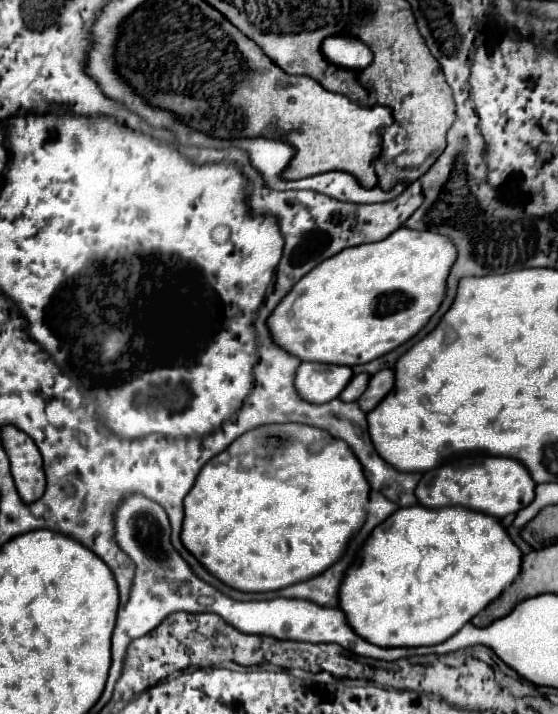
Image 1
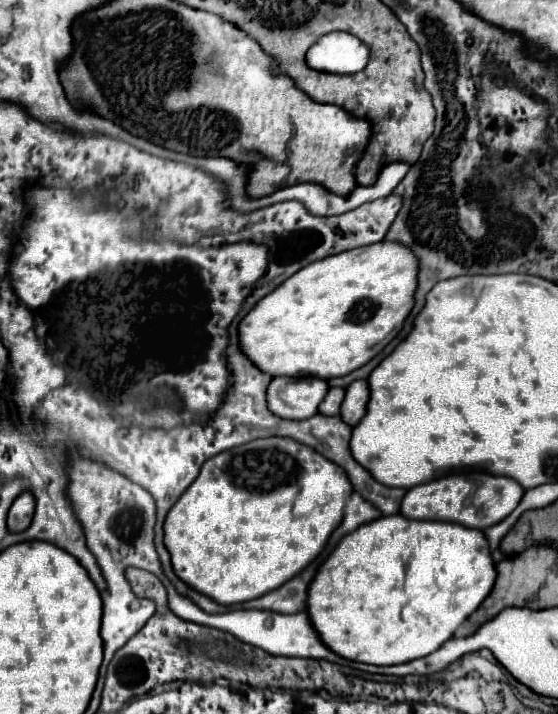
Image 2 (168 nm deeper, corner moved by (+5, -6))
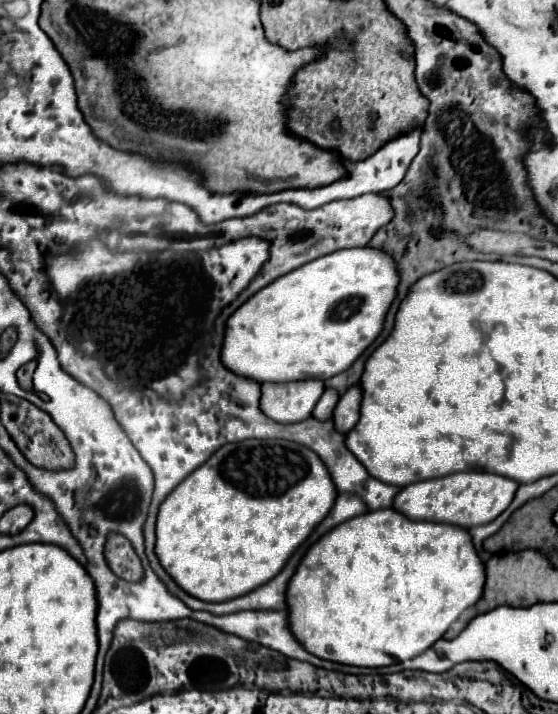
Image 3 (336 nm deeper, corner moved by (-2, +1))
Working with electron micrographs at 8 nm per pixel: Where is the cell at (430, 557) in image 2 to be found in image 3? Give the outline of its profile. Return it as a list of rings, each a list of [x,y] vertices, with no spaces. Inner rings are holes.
[[[384,508],[384,510],[374,510],[374,512],[366,512],[360,514],[356,518],[350,518],[342,524],[338,524],[336,528],[332,528],[330,532],[326,532],[318,542],[314,542],[306,554],[302,556],[296,572],[292,574],[292,578],[288,580],[288,588],[286,588],[286,604],[288,604],[288,628],[294,634],[294,638],[304,646],[306,652],[322,658],[322,660],[330,660],[330,662],[338,662],[338,664],[346,664],[346,666],[360,666],[360,668],[378,668],[378,666],[390,666],[394,662],[404,662],[410,660],[422,652],[426,652],[436,640],[442,638],[442,634],[450,628],[450,624],[472,604],[478,602],[478,598],[482,596],[482,588],[484,588],[484,566],[480,564],[480,558],[476,556],[472,538],[468,536],[468,530],[464,528],[456,528],[450,524],[432,524],[432,522],[414,522],[408,520],[406,516],[400,516],[400,512],[392,510],[392,508]]]

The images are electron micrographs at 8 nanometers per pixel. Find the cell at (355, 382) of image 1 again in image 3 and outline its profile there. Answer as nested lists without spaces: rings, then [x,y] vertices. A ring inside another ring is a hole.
[[[332,388],[324,390],[324,394],[320,396],[320,400],[318,400],[312,416],[314,416],[316,420],[330,420],[330,418],[332,418],[332,412],[334,412],[334,408],[336,408],[336,404],[338,404],[338,398],[340,398],[340,396],[338,396],[336,390],[332,390]]]

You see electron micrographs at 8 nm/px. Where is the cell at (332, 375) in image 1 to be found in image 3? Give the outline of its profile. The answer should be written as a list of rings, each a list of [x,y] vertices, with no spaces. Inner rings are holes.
[[[300,380],[292,384],[262,384],[260,392],[260,410],[270,420],[280,424],[296,424],[312,414],[324,392],[324,382]]]

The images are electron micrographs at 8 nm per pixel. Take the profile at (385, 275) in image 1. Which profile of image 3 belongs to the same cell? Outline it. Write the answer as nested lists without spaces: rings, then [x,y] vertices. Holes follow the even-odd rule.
[[[352,248],[352,250],[338,250],[334,254],[326,254],[322,258],[316,258],[314,262],[308,262],[302,268],[296,268],[280,278],[276,278],[272,284],[266,288],[258,290],[252,298],[248,298],[226,322],[226,332],[224,332],[224,346],[222,346],[222,364],[234,372],[236,376],[244,376],[248,380],[254,380],[258,384],[264,382],[294,382],[294,380],[328,380],[352,366],[352,362],[376,340],[376,336],[382,330],[384,316],[390,308],[390,302],[396,296],[396,272],[392,272],[392,260],[388,256],[380,256],[380,252],[372,252],[372,248]]]

